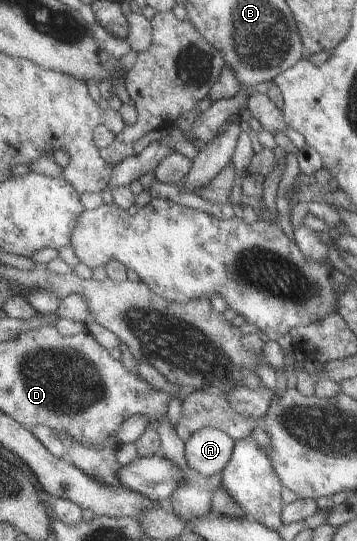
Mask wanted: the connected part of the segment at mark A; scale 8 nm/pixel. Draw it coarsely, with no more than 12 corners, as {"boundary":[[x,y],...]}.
{"boundary":[[205,427],[186,445],[188,462],[205,477],[230,464],[238,440]]}

